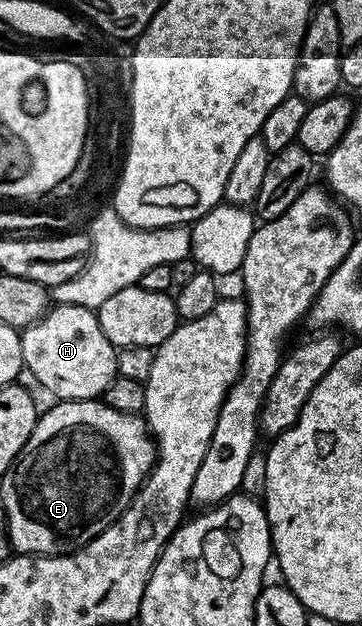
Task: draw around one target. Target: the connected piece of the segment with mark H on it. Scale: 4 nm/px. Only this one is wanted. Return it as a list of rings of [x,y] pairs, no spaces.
[[[53,305],[48,313],[20,334],[27,373],[32,373],[60,400],[96,400],[117,377],[117,347],[102,332],[97,311],[84,306]]]

